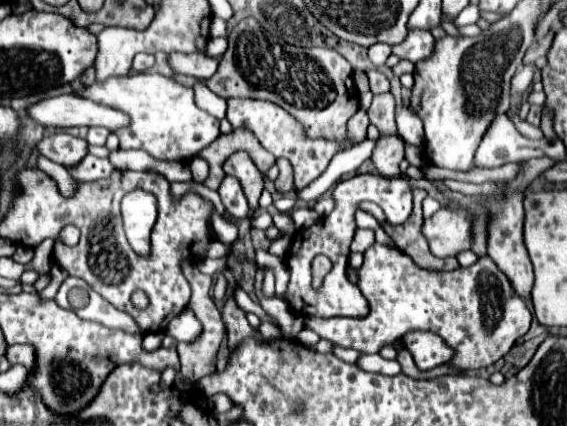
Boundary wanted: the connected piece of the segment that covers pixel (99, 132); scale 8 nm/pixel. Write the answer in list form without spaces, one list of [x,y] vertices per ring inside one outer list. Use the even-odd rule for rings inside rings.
[[[91,127],[91,129],[89,129],[89,133],[87,133],[87,143],[89,143],[89,145],[105,145],[107,135],[109,135],[109,131],[107,131],[107,129]]]

